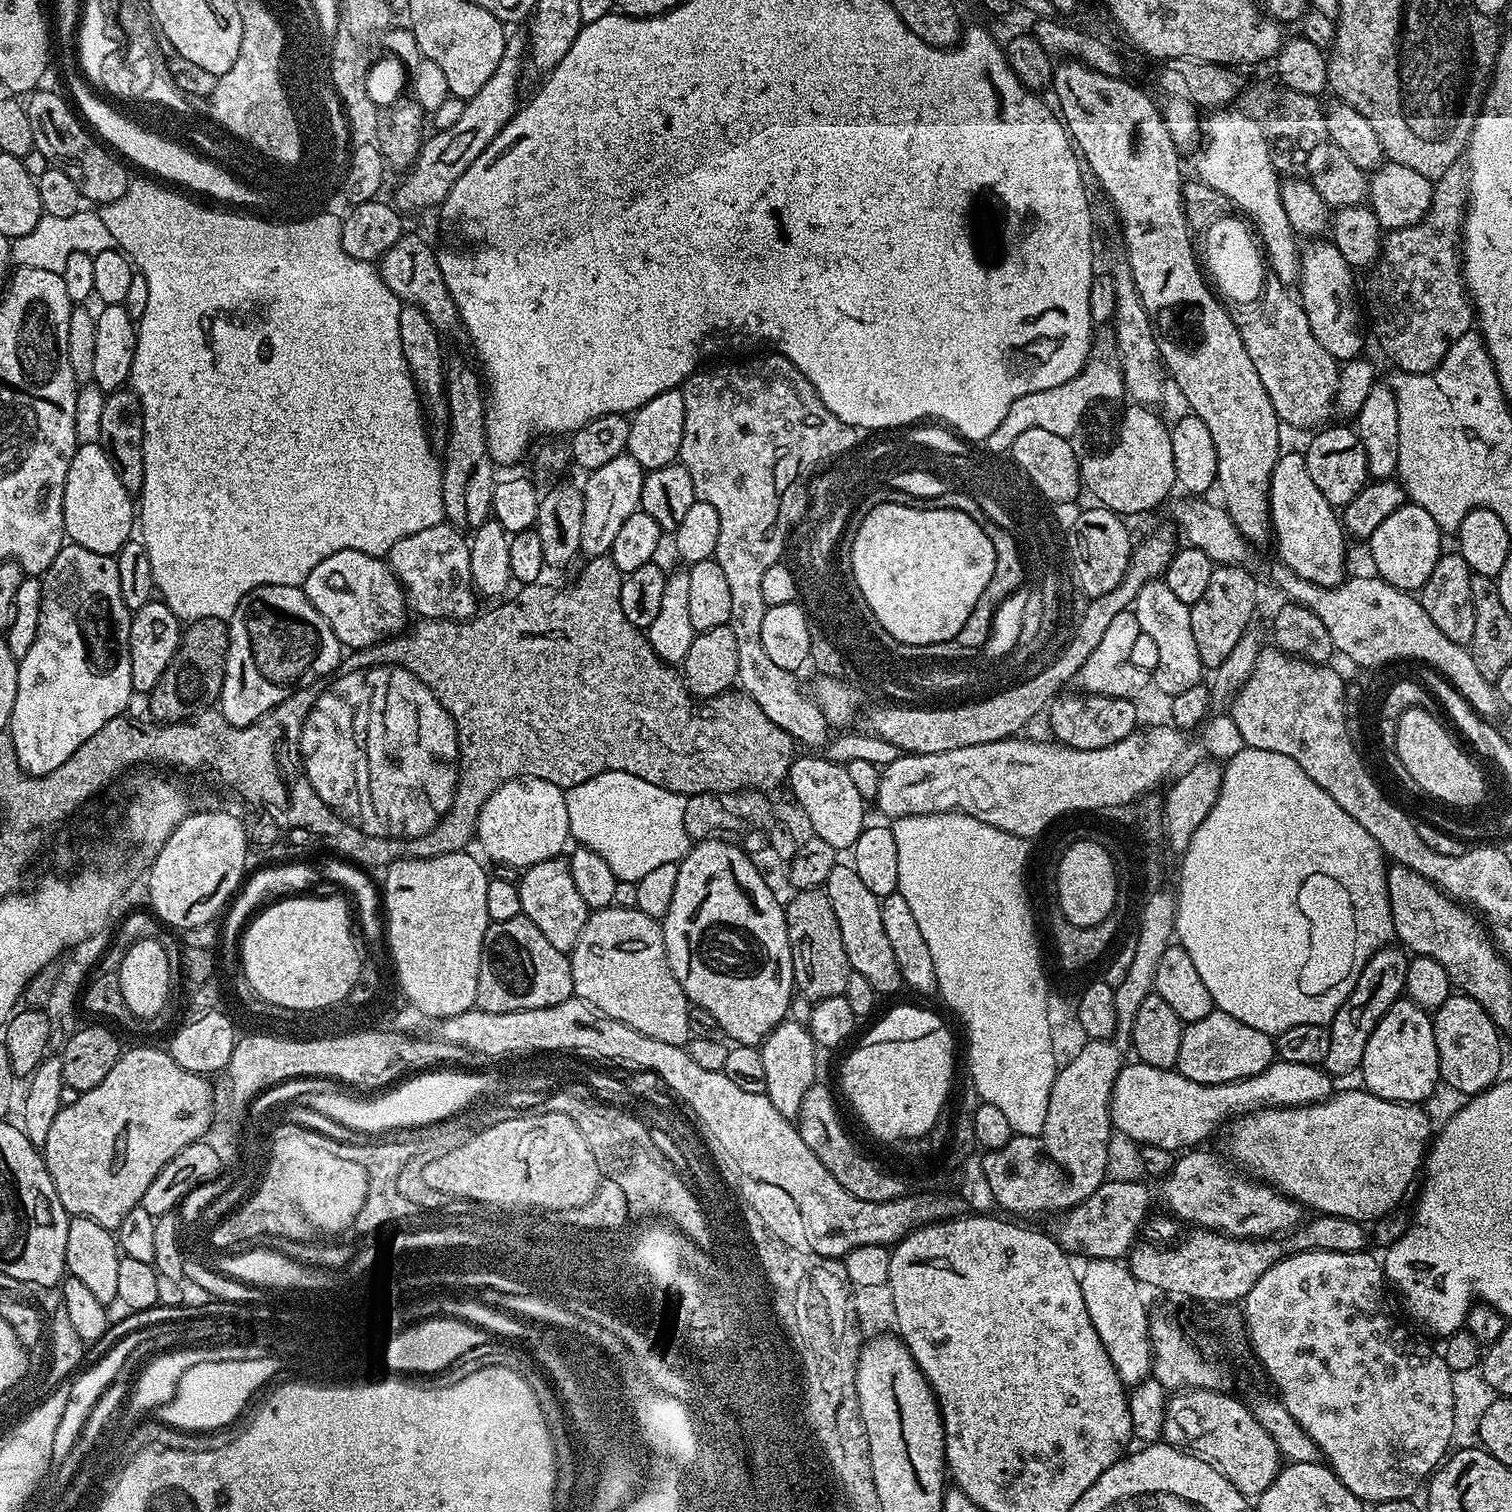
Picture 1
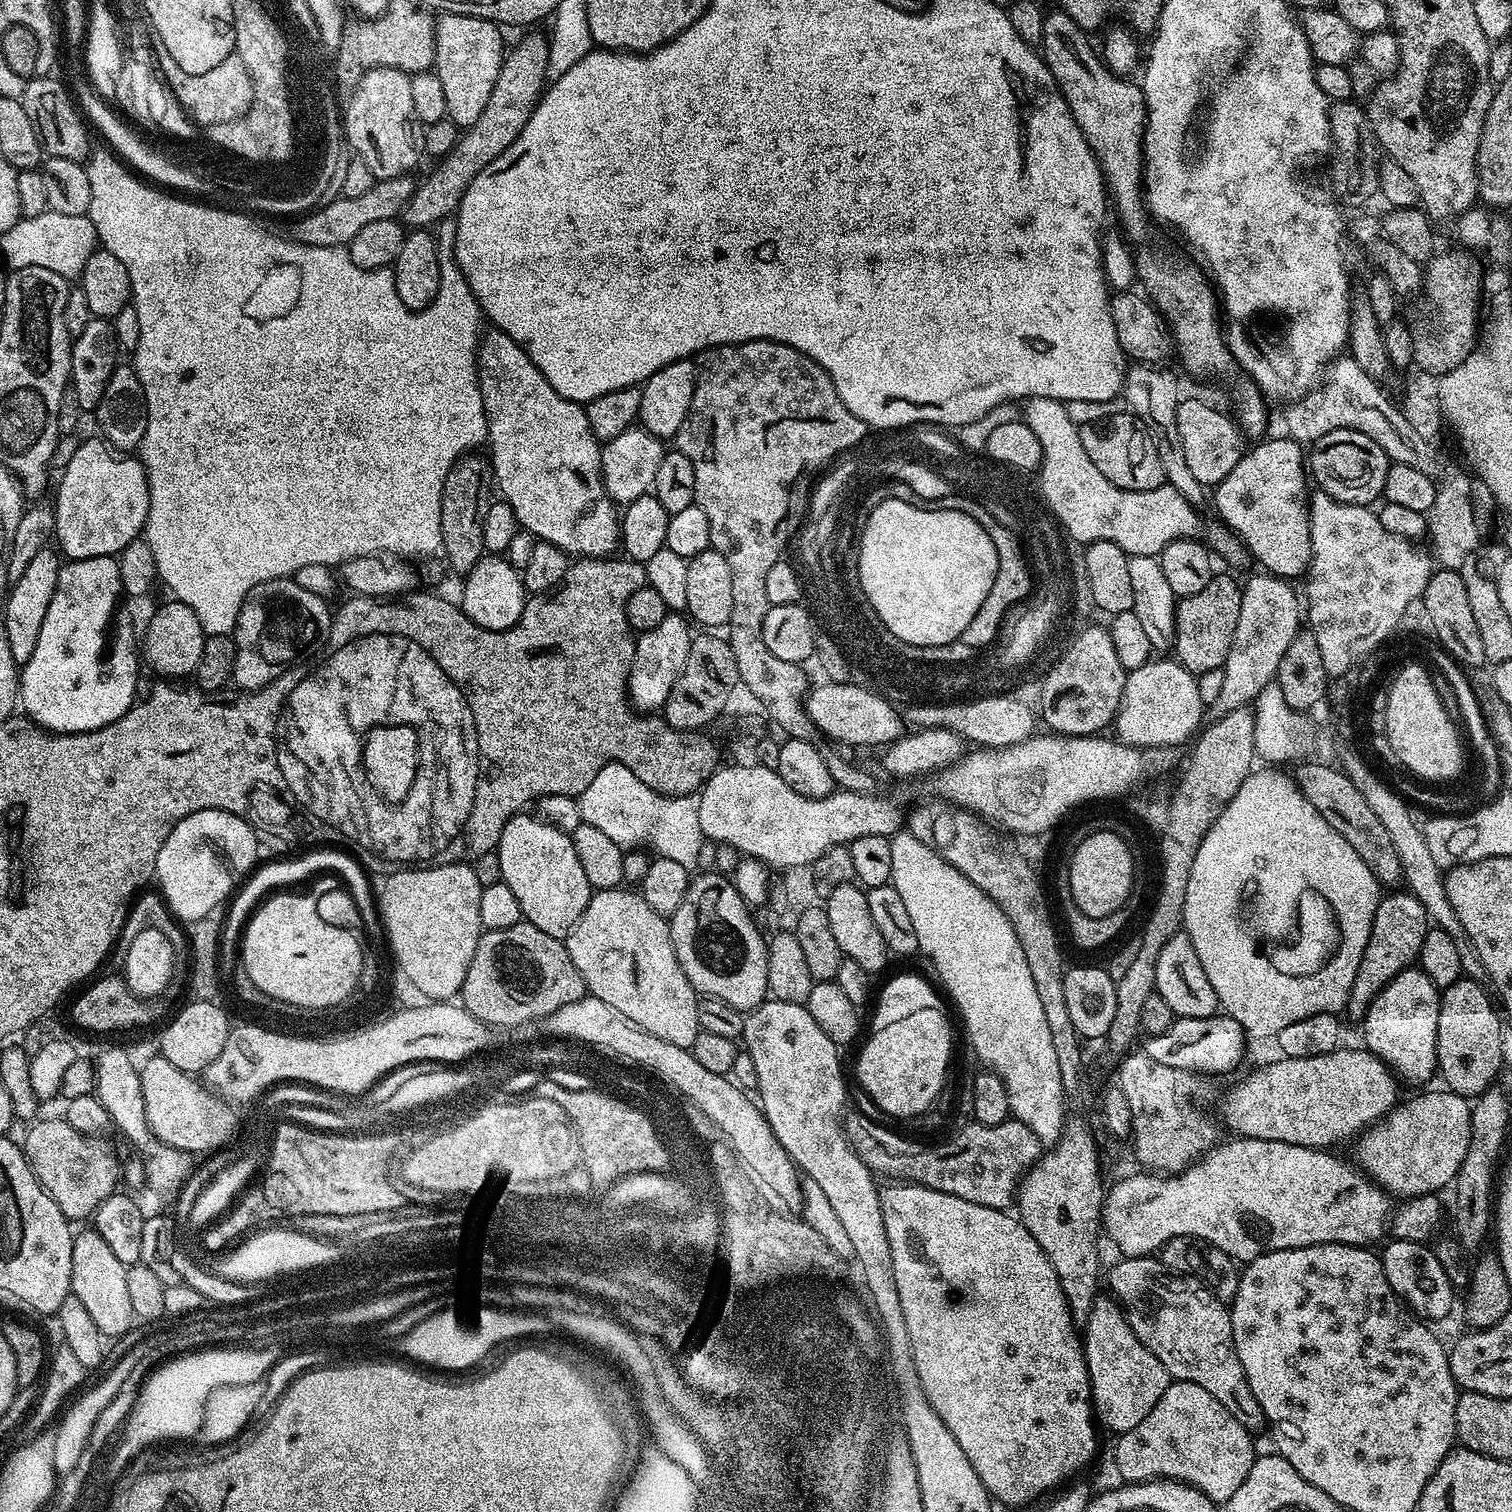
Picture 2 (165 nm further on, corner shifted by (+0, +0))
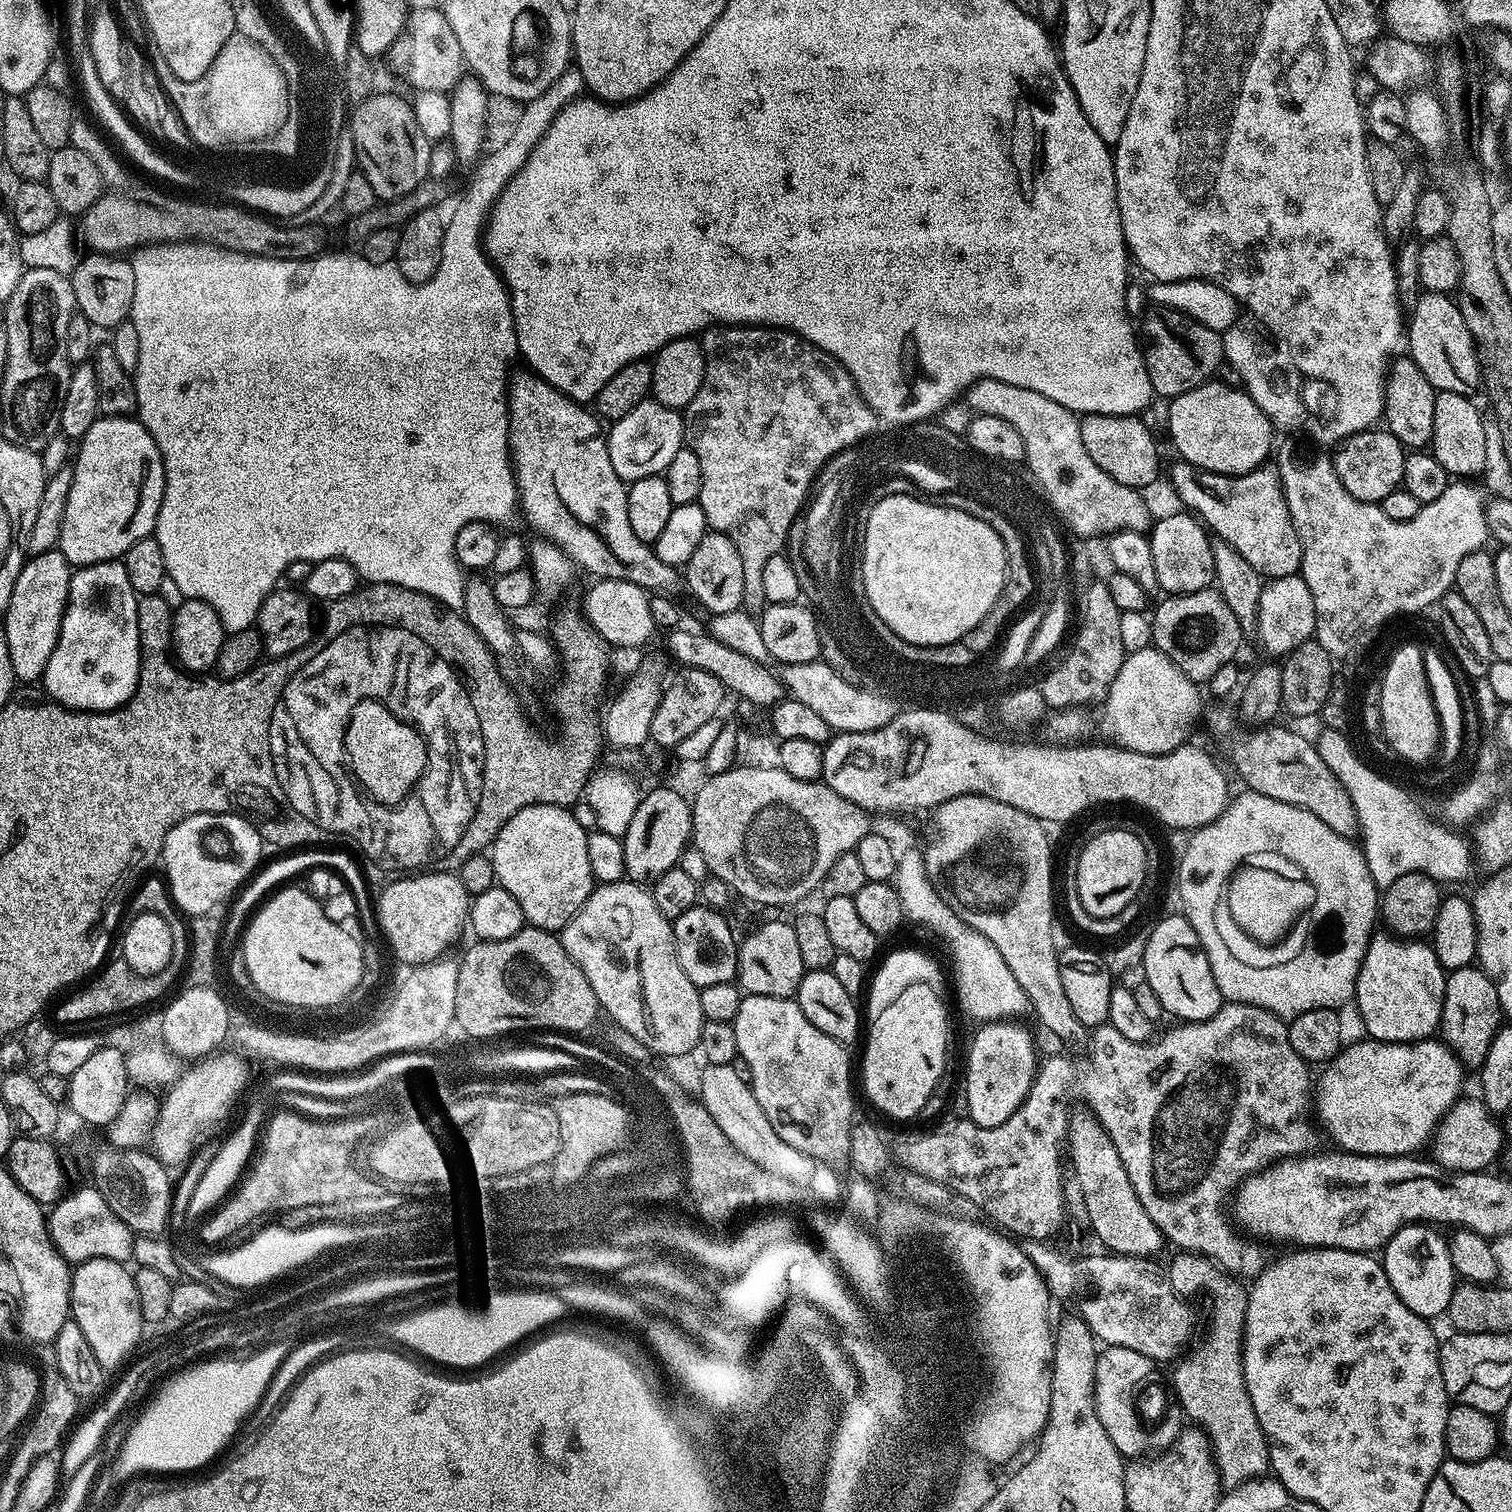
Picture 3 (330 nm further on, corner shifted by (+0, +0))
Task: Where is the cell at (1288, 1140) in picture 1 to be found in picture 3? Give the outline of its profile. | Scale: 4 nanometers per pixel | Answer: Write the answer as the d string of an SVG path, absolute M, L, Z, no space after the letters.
M1462 1098L1452 1105L1451 1111L1441 1121L1434 1137L1435 1144L1436 1156L1434 1155L1434 1160L1441 1168L1446 1168L1449 1172L1483 1172L1491 1169L1493 1167L1491 1164L1495 1160L1501 1159L1506 1147L1506 1139L1501 1121L1484 1105L1483 1099L1467 1100L1467 1098Z

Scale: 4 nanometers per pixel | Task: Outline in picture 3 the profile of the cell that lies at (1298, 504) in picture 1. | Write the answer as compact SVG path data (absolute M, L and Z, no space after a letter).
M1182 459L1175 463L1168 472L1172 488L1185 504L1181 505L1195 513L1205 529L1216 531L1219 539L1238 550L1238 554L1265 578L1278 579L1299 573L1302 546L1286 506L1279 472L1261 466L1245 476L1220 476L1216 472L1199 471Z

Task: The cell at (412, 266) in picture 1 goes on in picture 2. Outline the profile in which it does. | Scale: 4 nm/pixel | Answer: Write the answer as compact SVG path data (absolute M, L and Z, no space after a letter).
M495 326L489 327L489 329L489 332L487 329L481 335L480 346L476 350L476 373L480 379L484 413L488 419L488 439L486 444L487 447L492 447L492 458L490 457L491 475L494 477L495 487L497 489L500 487L499 495L514 510L516 520L519 522L521 529L534 534L537 540L545 540L554 546L558 546L572 558L587 558L589 556L611 557L615 553L612 551L615 548L617 551L621 547L621 513L618 511L618 505L604 491L604 482L600 478L600 449L602 444L590 430L590 422L588 421L585 405L578 404L575 400L562 398L558 394L558 390L554 390L554 386L550 386L550 382L544 377L542 370L538 370L538 366L534 366L534 362L526 354L524 347L518 342L514 342L514 338L510 338L510 334L506 334L501 328Z

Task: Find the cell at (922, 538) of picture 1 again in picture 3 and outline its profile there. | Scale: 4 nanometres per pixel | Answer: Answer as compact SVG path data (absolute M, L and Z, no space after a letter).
M887 501L880 508L876 508L876 516L870 518L870 527L868 528L868 548L864 552L864 561L862 562L862 576L868 579L865 584L866 596L869 602L876 606L877 613L886 622L886 626L898 634L906 642L920 644L922 647L938 647L944 644L955 644L963 641L966 633L974 630L982 618L994 606L998 594L1004 585L1004 577L1008 570L1008 559L1004 553L1004 543L1002 538L986 522L982 522L976 516L966 514L957 508L944 508L940 504L933 504L930 508L919 508L913 501Z

